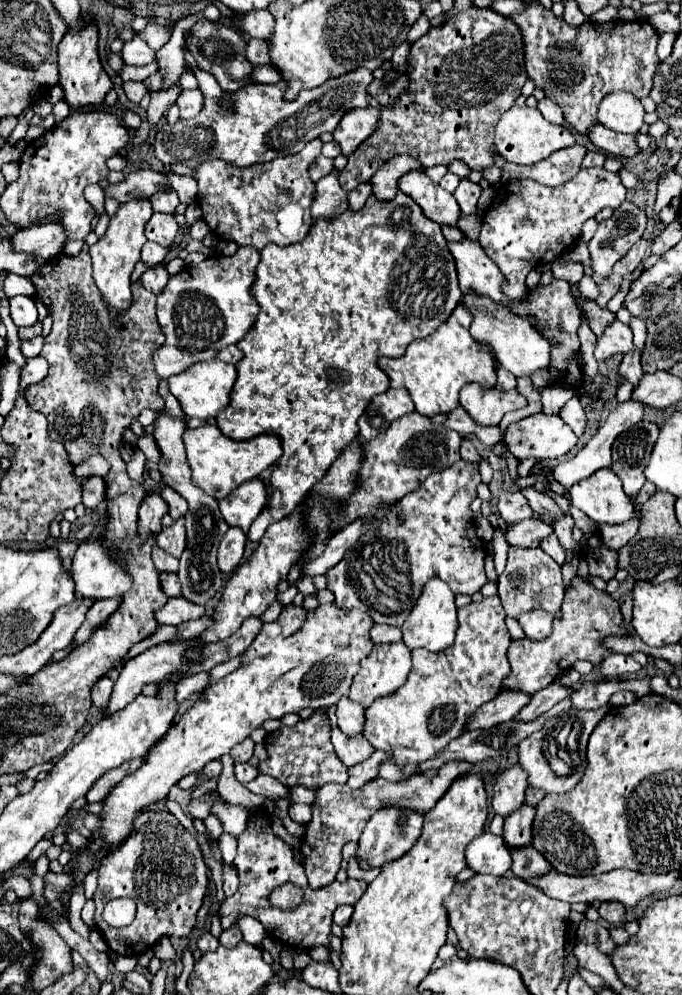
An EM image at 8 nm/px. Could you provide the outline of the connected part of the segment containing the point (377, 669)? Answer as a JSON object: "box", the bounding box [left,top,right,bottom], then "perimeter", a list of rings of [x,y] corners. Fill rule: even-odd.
{"box":[349,642,411,706],"perimeter":[[[403,642],[379,644],[361,660],[361,670],[353,678],[349,698],[359,702],[361,706],[371,706],[371,702],[375,702],[375,698],[395,694],[395,690],[401,688],[403,682],[407,680],[409,672],[411,672],[411,652],[407,650],[407,646]]]}

